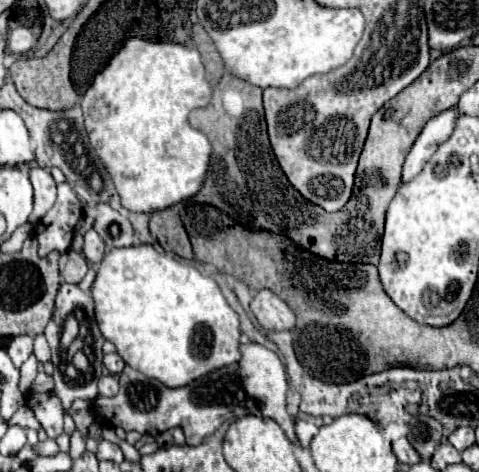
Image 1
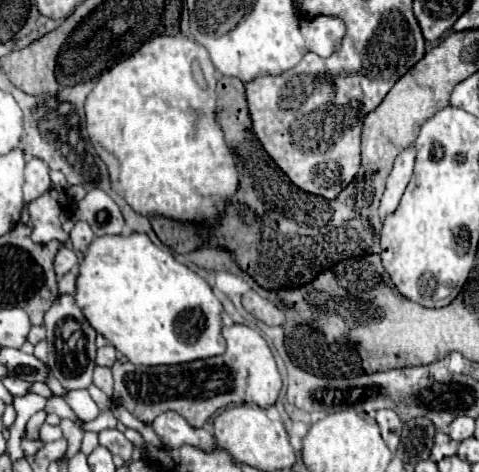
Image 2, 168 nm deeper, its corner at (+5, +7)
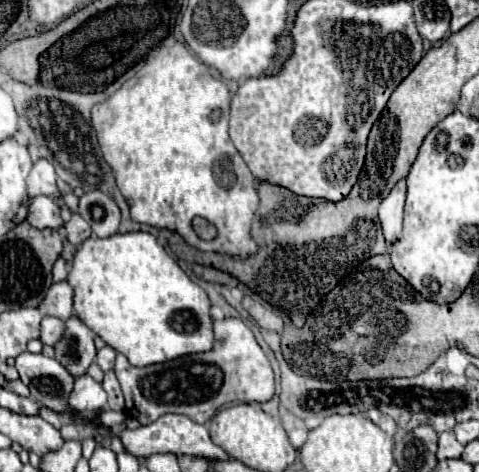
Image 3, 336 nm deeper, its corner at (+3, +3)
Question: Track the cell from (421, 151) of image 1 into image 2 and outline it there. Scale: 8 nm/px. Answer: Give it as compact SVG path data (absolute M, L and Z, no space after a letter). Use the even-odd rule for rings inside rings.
M413 146L403 150L397 156L395 166L391 170L391 176L387 180L387 190L385 190L383 198L381 198L381 206L379 206L381 220L385 220L399 206L399 200L401 200L401 196L405 192L405 186L409 184L409 178L413 174L413 162L415 162L415 148Z

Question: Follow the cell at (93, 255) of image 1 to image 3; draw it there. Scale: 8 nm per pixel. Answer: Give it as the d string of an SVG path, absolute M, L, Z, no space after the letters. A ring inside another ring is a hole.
M79 214L71 216L71 220L65 224L65 232L67 232L67 240L73 246L81 246L93 234L91 228L89 228L89 224Z

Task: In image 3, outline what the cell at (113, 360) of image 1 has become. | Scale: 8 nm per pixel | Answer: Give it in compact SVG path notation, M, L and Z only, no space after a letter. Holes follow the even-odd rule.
M111 346L101 348L101 350L97 352L97 364L99 364L99 368L101 368L103 372L113 370L113 366L115 366L115 350L113 350Z

